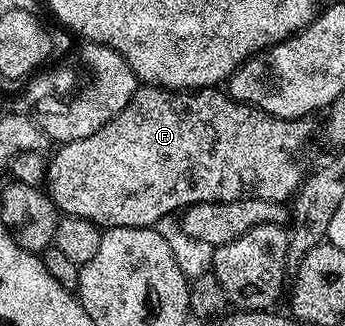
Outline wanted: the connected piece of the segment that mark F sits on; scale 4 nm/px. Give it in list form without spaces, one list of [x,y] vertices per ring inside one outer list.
[[[139,85],[137,92],[128,100],[124,109],[104,128],[92,132],[92,136],[84,136],[84,140],[68,142],[57,147],[54,158],[49,159],[46,168],[46,180],[44,190],[49,195],[51,202],[63,215],[72,218],[83,218],[89,222],[94,222],[99,228],[109,228],[111,226],[145,226],[153,227],[154,222],[161,220],[165,214],[181,211],[188,206],[195,206],[201,202],[231,202],[241,198],[263,198],[273,202],[285,203],[293,199],[298,193],[298,188],[302,184],[304,169],[298,163],[298,153],[306,146],[306,141],[310,138],[309,121],[306,118],[274,118],[270,114],[265,114],[256,106],[245,106],[229,93],[218,88],[207,88],[204,90],[166,90],[163,86]]]

